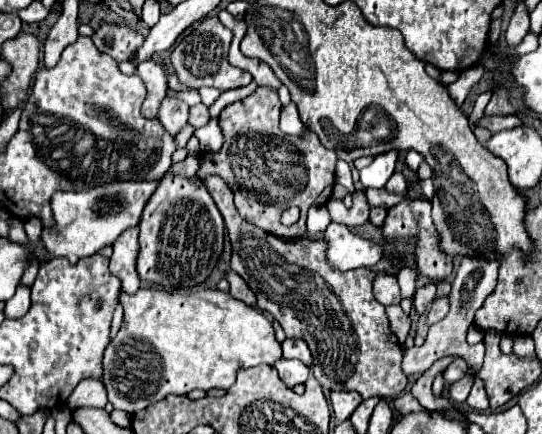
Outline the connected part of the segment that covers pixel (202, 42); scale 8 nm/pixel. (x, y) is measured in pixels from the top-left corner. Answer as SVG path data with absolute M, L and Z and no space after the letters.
M218 16L204 18L190 34L186 34L176 48L172 50L172 66L186 88L202 88L212 86L220 92L230 88L242 88L252 82L252 76L240 68L234 68L226 62L228 46L232 42L232 32L218 20Z

